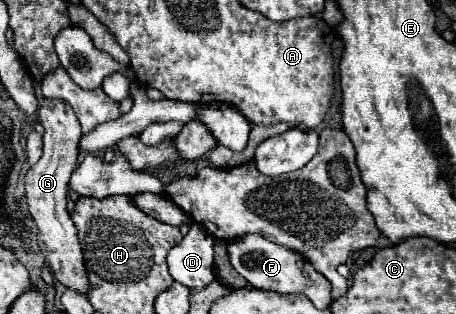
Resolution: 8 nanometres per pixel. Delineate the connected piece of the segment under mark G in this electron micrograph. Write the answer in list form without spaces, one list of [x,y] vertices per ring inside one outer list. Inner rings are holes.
[[[44,99],[38,109],[38,119],[44,125],[44,155],[42,159],[30,167],[26,173],[26,203],[32,219],[38,225],[38,245],[44,253],[44,259],[48,267],[52,269],[54,277],[66,285],[76,287],[78,291],[88,293],[88,281],[86,281],[86,267],[82,259],[82,249],[76,237],[76,225],[70,219],[68,207],[66,207],[66,195],[68,195],[68,179],[72,171],[76,169],[76,157],[78,157],[78,141],[80,141],[80,123],[72,111],[72,107],[66,101],[60,99]]]

